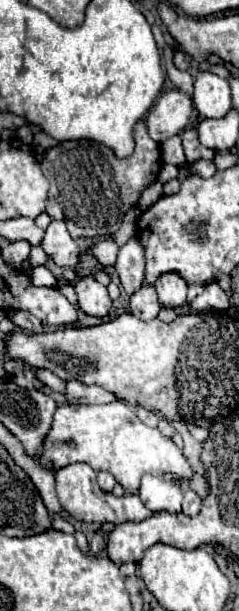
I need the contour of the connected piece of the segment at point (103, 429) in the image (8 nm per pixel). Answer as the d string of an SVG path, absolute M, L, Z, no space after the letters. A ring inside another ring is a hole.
M122 400L104 406L58 406L52 428L44 442L44 452L38 462L48 470L62 468L72 462L86 462L94 470L110 472L116 482L122 484L130 494L138 490L140 478L144 474L172 474L180 484L194 476L192 466L188 464L182 450L172 442L172 438L164 436L158 428L146 426L142 420L138 420L134 410Z

